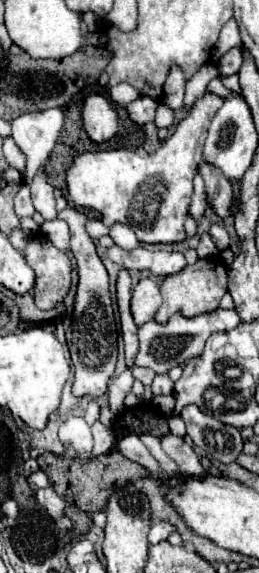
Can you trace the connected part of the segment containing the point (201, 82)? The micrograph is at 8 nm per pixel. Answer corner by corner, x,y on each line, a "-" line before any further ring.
204,65
188,83
186,83
186,95
184,95
184,109
188,111
196,99
200,99
206,93
206,85
210,83
210,79
218,77
218,67
214,65

